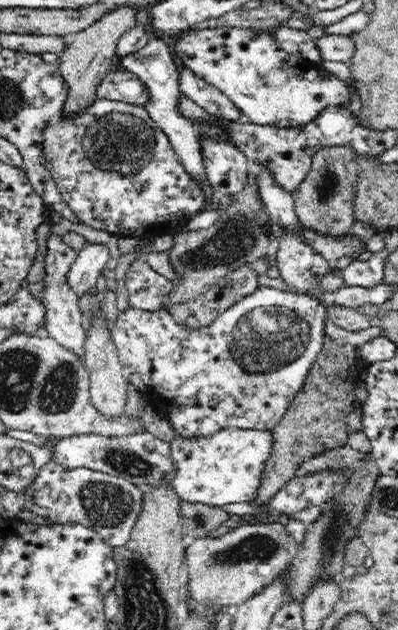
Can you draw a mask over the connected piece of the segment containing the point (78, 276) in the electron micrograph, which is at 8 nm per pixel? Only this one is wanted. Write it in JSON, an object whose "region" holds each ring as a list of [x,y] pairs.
{"region":[[[87,243],[79,251],[77,259],[69,265],[69,271],[65,273],[65,286],[69,286],[69,290],[76,296],[93,291],[97,277],[107,266],[109,258],[107,246]]]}

